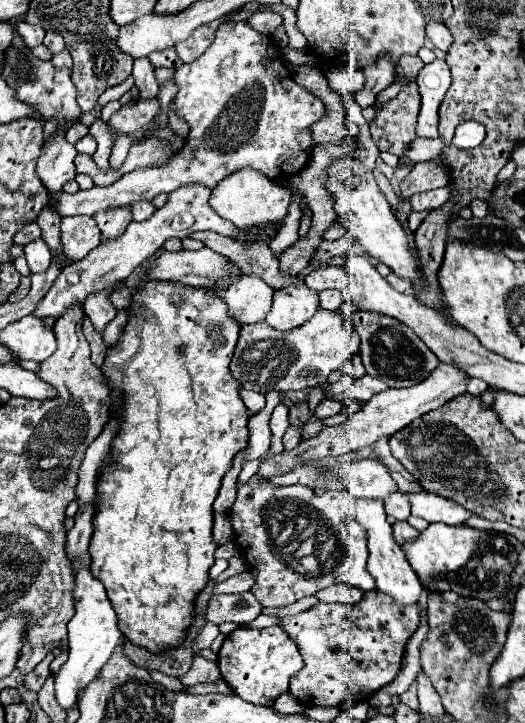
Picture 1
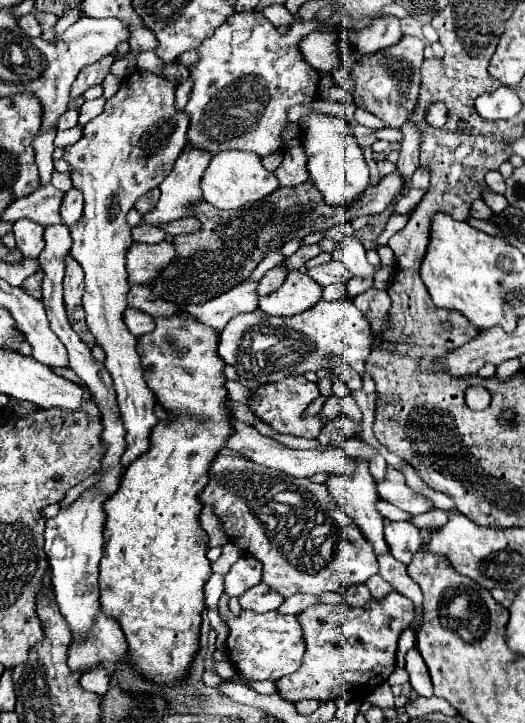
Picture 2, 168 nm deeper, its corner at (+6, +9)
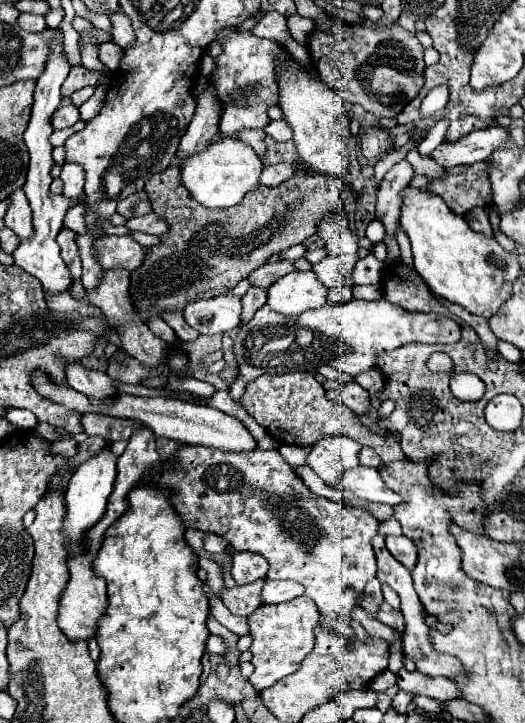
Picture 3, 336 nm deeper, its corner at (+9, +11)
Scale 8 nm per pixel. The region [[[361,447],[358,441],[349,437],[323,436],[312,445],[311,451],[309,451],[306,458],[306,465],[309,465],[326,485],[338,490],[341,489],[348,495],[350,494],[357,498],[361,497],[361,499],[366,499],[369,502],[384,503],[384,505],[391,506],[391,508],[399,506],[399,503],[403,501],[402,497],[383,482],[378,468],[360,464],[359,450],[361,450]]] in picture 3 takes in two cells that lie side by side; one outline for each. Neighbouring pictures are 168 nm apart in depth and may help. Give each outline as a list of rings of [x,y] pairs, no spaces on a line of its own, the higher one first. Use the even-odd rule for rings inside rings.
[[[323,436],[307,455],[307,464],[328,486],[338,484],[346,469],[354,469],[359,462],[358,441],[345,436]]]
[[[361,464],[355,466],[354,469],[346,469],[338,484],[334,484],[332,487],[338,490],[341,489],[348,495],[366,499],[369,502],[384,503],[384,505],[391,506],[391,508],[399,506],[399,503],[403,501],[396,491],[391,490],[383,482],[378,468]]]

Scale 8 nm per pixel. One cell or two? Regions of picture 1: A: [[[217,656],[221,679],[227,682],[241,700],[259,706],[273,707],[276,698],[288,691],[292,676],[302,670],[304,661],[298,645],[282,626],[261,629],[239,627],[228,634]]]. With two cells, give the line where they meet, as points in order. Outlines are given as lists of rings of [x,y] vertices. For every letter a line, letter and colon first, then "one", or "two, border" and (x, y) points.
A: one

